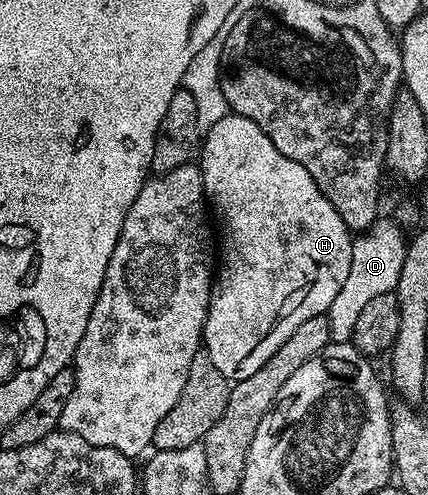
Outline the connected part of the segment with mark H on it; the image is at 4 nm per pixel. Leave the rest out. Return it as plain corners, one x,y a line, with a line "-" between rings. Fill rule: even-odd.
229,111
225,118
204,130
199,168
205,196
219,230
219,264
209,295
203,349
211,355
211,363
232,383
259,371
259,367
291,339
299,323
327,313
351,270
354,238
339,211
335,211
327,195
319,191
308,171
295,163
295,159
287,159
287,155
267,139
259,123
243,115

